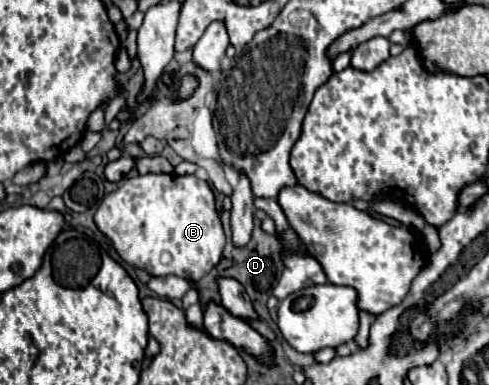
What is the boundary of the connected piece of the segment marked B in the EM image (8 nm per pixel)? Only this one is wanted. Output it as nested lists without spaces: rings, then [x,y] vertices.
[[[148,173],[124,179],[116,191],[102,199],[94,221],[126,263],[148,271],[152,277],[178,275],[200,281],[218,265],[224,249],[214,191],[208,181],[196,175]]]

